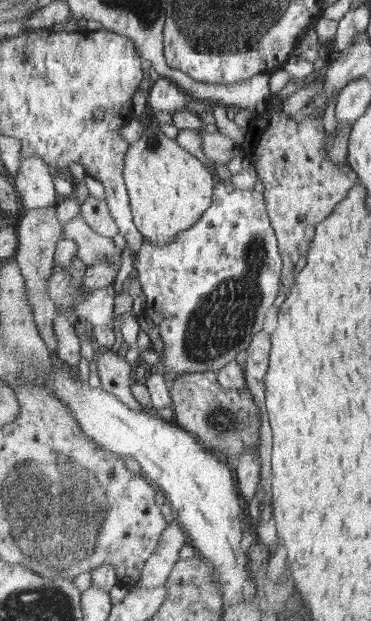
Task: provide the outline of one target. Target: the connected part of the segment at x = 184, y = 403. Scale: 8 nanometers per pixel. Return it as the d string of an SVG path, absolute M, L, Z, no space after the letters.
M217 371L184 373L170 384L175 411L174 422L185 431L197 437L198 441L217 457L239 459L242 453L258 451L260 447L260 417L262 411L254 401L254 394L248 387L231 390L222 387Z

